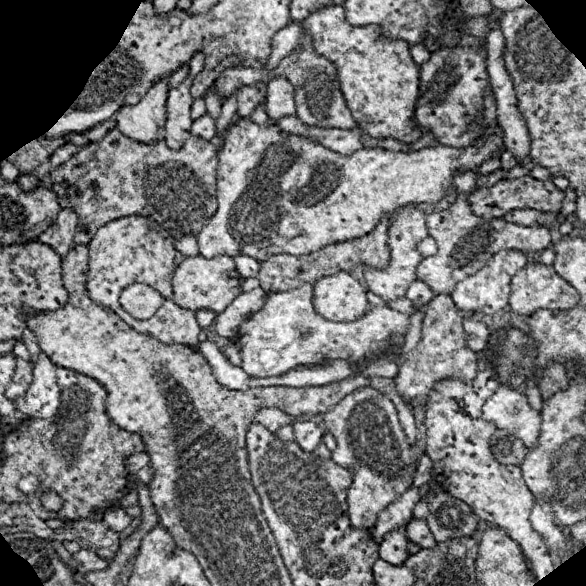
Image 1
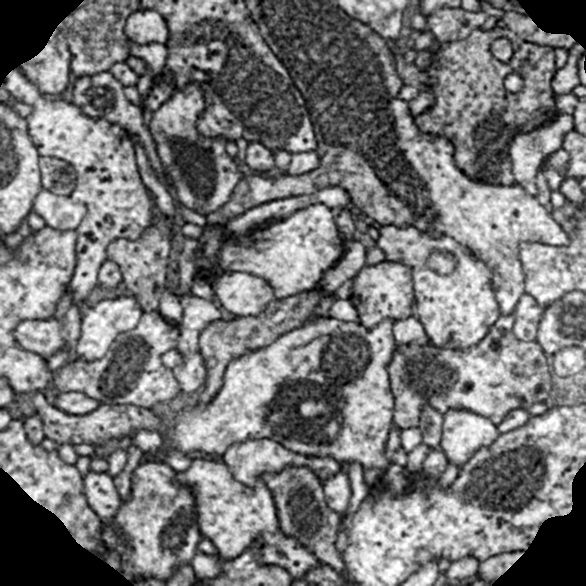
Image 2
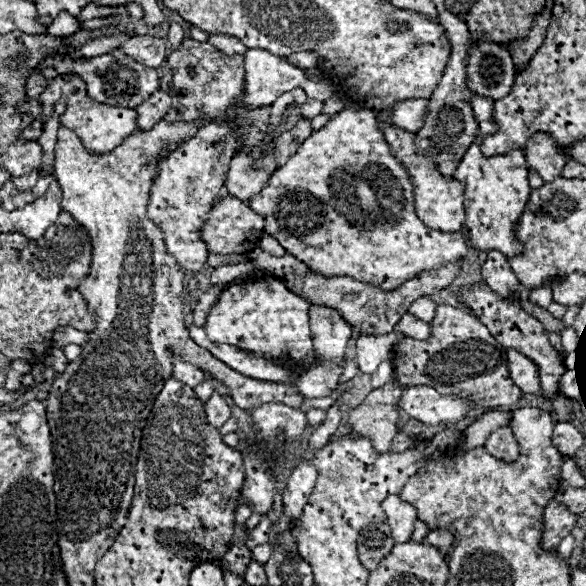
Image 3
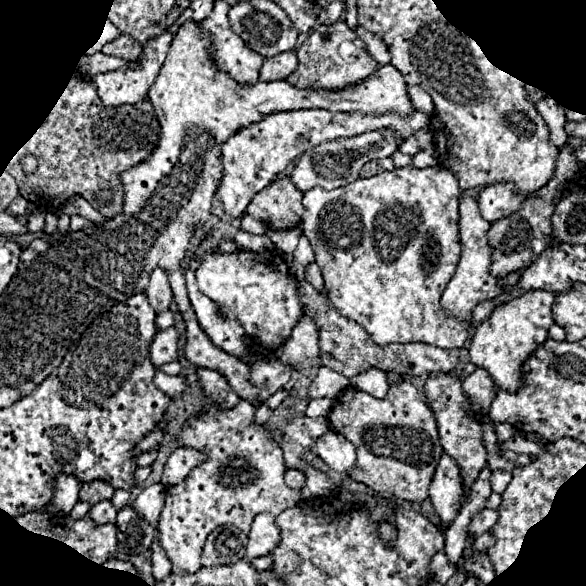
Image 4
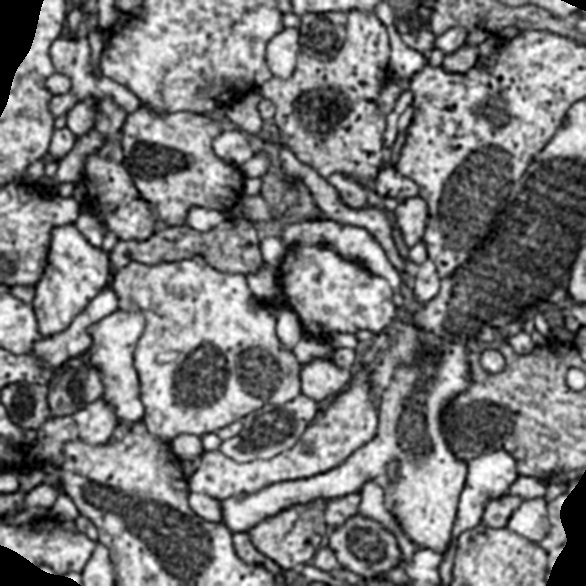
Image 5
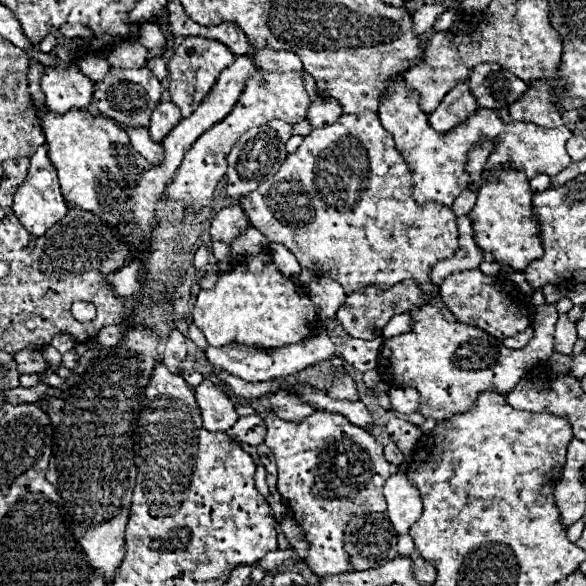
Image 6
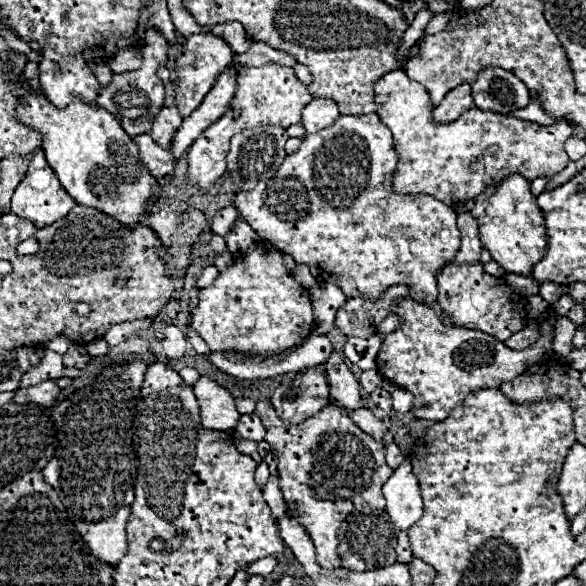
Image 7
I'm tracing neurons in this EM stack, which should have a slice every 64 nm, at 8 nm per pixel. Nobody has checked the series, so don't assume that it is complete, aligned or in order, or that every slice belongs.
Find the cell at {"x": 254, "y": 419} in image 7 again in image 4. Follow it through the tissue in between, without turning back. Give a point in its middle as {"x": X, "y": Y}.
{"x": 174, "y": 386}

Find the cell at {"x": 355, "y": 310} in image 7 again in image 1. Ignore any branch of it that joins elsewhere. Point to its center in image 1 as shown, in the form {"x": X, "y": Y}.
{"x": 280, "y": 273}

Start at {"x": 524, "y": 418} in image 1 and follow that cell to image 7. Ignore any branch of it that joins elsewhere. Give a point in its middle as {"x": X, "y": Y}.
{"x": 402, "y": 491}

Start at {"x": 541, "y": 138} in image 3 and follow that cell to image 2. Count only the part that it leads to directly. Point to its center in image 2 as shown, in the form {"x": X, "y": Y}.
{"x": 207, "y": 566}

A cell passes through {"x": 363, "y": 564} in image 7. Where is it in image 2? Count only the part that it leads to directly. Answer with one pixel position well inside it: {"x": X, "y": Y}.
{"x": 57, "y": 176}

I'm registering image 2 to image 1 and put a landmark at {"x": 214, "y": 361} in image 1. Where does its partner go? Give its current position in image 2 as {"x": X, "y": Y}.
{"x": 360, "y": 213}

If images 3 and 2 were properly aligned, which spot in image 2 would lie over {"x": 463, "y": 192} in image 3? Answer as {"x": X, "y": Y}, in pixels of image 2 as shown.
{"x": 247, "y": 485}

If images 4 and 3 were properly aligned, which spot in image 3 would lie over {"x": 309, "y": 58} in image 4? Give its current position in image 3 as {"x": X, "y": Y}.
{"x": 178, "y": 88}

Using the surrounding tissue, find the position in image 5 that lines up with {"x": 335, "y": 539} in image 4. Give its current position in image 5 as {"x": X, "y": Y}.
{"x": 214, "y": 57}

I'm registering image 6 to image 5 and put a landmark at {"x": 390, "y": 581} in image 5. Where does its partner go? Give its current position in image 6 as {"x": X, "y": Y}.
{"x": 87, "y": 70}

